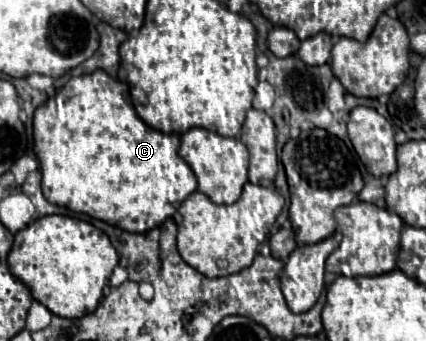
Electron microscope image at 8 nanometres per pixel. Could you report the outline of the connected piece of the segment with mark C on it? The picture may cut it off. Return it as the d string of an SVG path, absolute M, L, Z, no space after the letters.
M106 71L72 77L56 95L34 111L34 153L42 173L42 193L50 203L90 215L130 233L148 233L172 217L180 203L196 191L192 169L176 153L180 137L148 127L134 111L128 87Z

